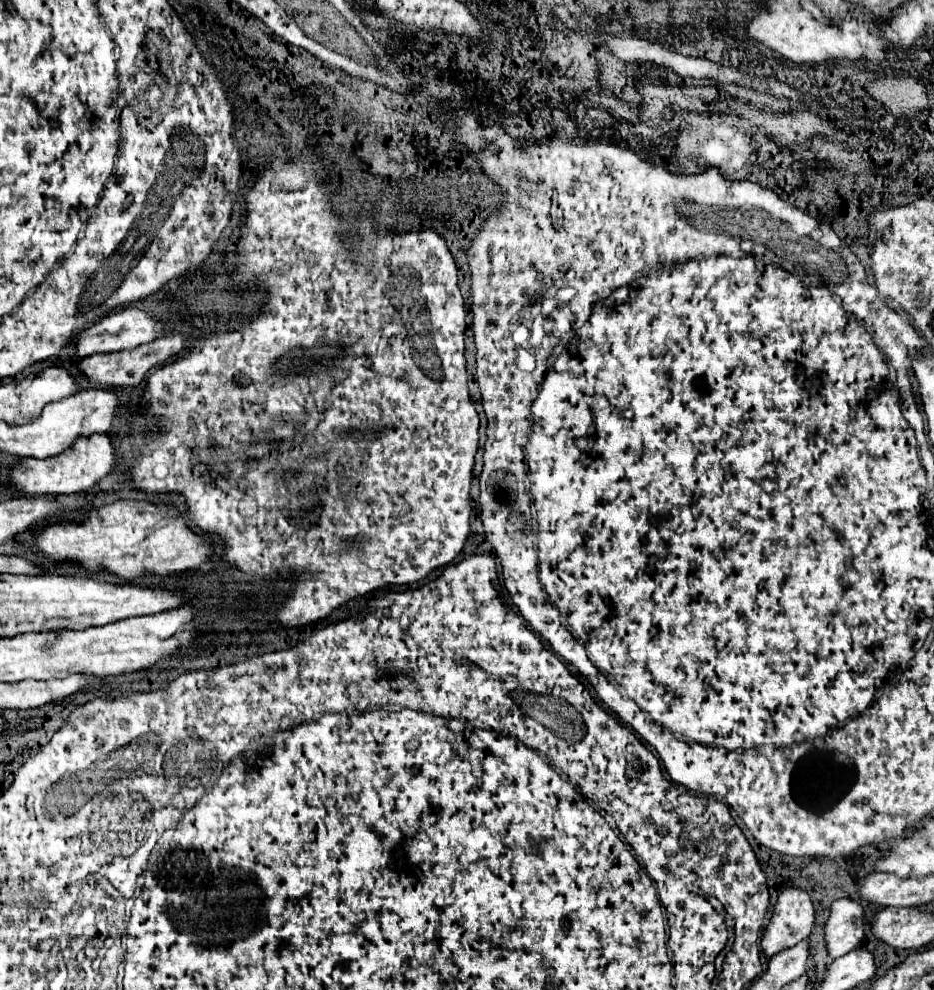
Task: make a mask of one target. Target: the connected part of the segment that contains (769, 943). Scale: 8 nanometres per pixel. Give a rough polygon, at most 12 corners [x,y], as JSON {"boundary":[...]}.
{"boundary":[[797,887],[779,893],[761,949],[767,957],[809,937],[815,909]]}

